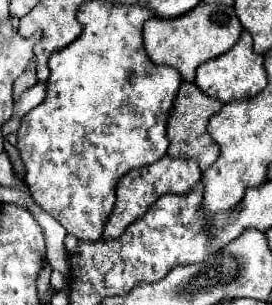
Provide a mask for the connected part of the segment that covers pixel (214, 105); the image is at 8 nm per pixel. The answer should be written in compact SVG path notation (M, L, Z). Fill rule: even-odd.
M182 82L180 90L178 90L178 98L174 100L174 112L168 118L168 154L170 156L184 156L184 158L192 158L200 164L200 170L204 172L206 168L210 168L218 154L220 154L220 146L214 142L214 138L208 134L208 120L222 108L222 102L206 96L204 92L198 90L196 84L190 82Z

